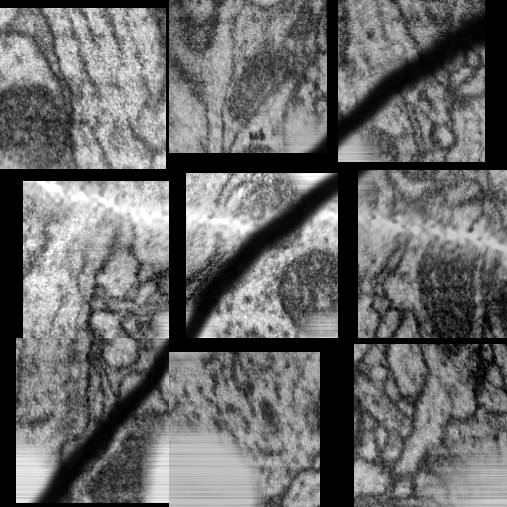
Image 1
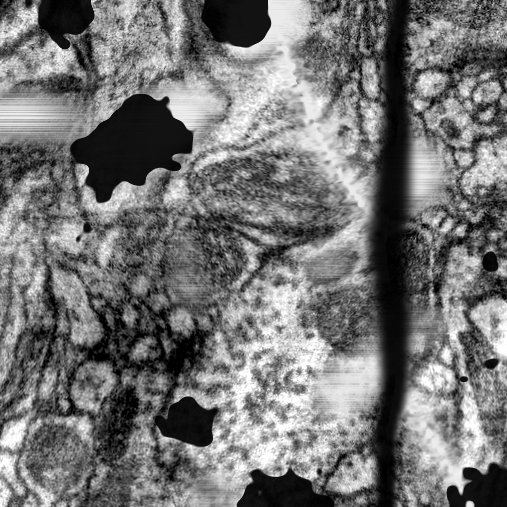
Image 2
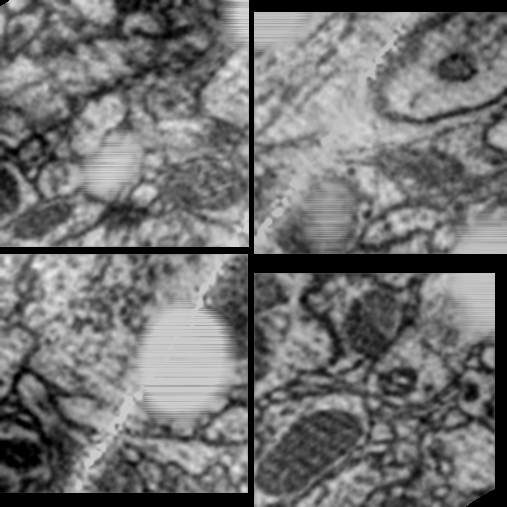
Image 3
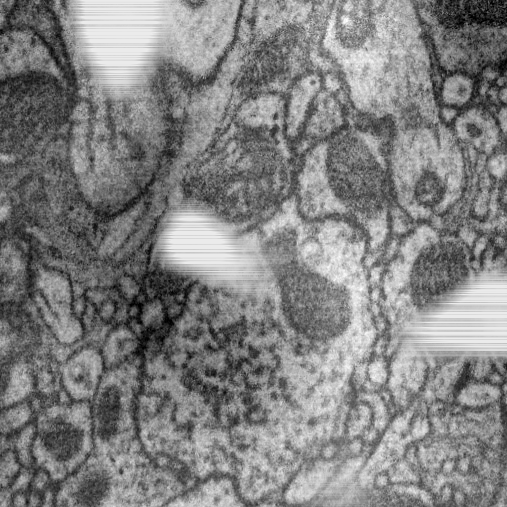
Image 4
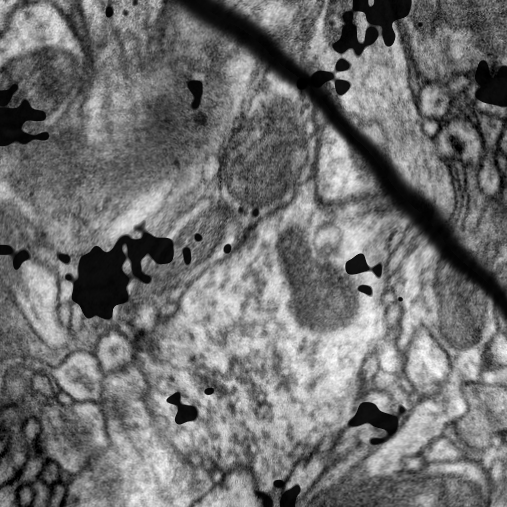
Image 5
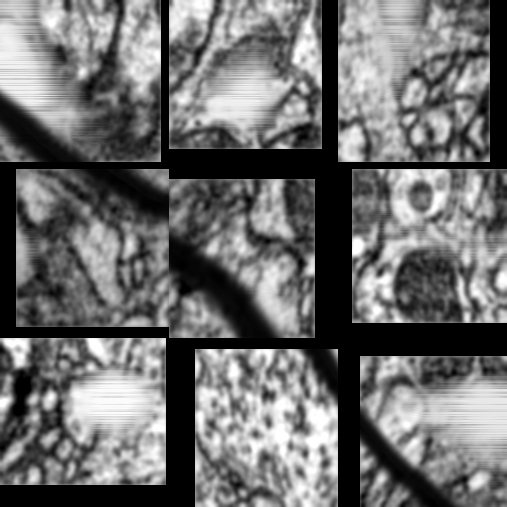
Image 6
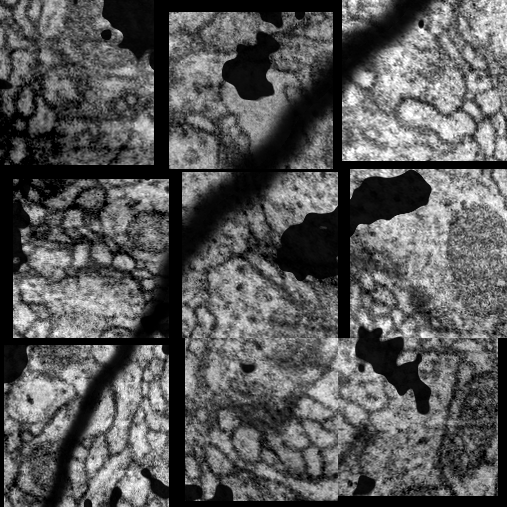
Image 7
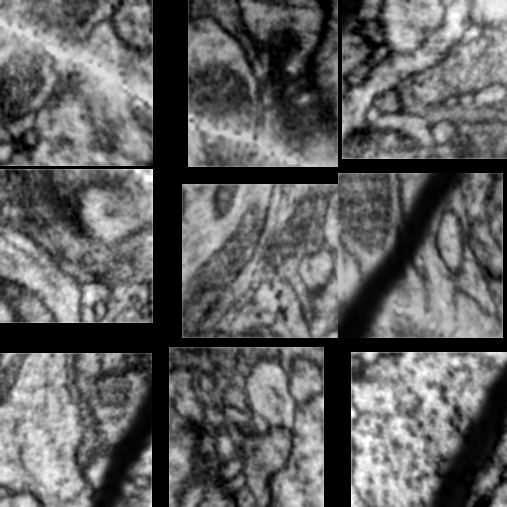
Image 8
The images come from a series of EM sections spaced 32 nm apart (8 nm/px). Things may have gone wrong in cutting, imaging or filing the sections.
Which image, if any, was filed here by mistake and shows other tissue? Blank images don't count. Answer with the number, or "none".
7

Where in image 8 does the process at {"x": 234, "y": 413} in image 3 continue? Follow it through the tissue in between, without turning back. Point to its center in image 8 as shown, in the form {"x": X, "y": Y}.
{"x": 415, "y": 14}

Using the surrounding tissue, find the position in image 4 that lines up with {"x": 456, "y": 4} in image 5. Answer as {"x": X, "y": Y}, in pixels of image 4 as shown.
{"x": 485, "y": 0}

